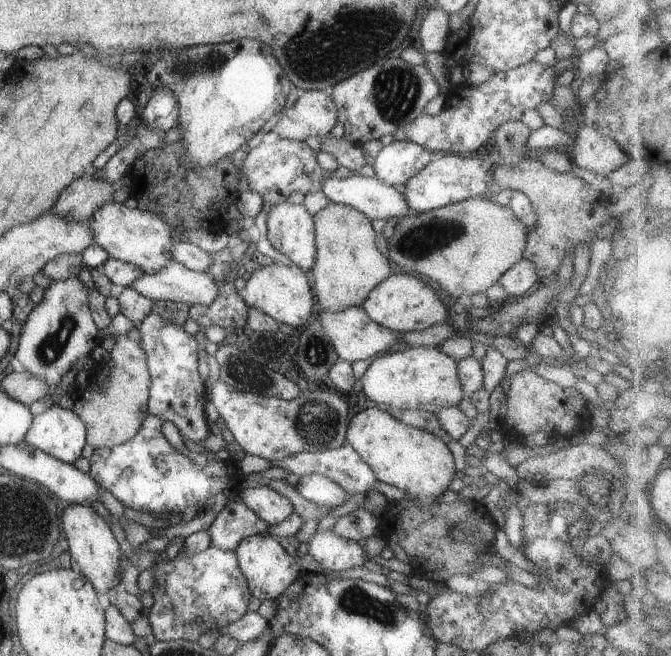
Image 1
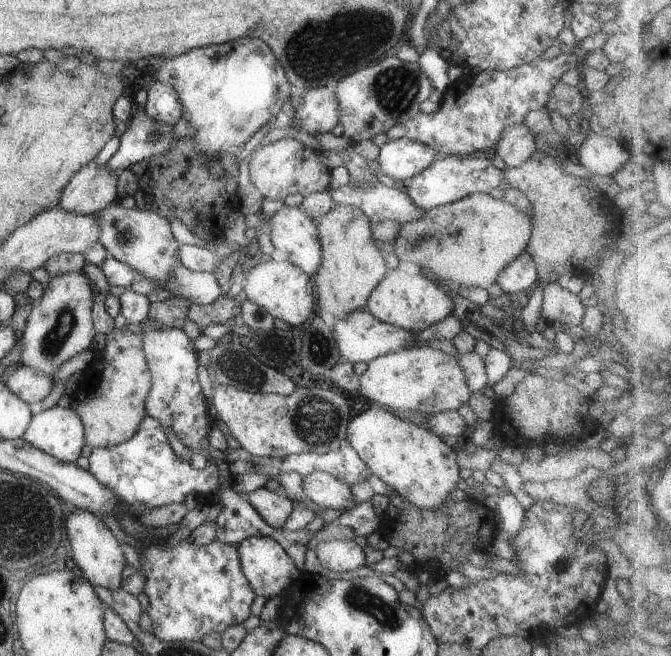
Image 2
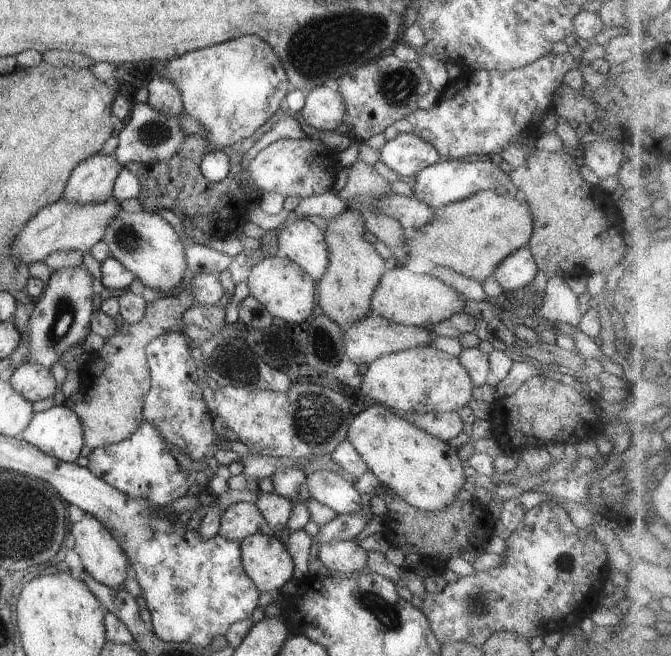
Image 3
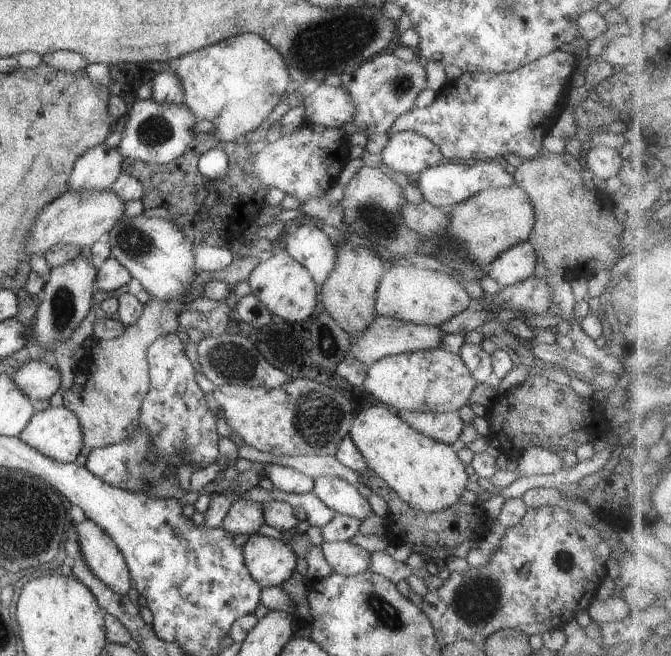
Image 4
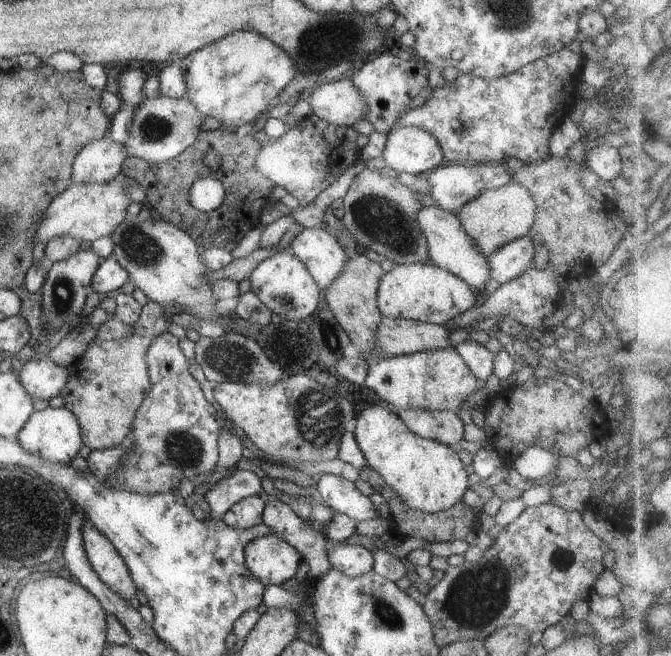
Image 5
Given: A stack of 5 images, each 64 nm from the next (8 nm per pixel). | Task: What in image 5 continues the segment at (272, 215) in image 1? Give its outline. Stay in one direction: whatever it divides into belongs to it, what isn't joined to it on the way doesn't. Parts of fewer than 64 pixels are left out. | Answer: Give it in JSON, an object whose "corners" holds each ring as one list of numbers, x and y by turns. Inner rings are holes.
{"corners":[[307,226,290,243,290,252,306,265,322,292,340,276,349,261,344,247,323,226]]}

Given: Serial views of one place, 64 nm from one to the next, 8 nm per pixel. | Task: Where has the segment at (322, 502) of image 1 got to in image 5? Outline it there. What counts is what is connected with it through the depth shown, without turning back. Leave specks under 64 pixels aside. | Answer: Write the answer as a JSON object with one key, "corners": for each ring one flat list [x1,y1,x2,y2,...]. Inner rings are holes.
{"corners":[[326,473,318,476,315,483,319,495,338,513,357,521,381,517,370,497,360,493,351,480]]}

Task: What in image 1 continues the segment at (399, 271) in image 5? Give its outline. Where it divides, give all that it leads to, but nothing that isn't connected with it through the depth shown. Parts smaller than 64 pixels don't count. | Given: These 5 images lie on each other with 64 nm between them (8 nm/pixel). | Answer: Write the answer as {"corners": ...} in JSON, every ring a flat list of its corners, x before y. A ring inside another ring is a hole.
{"corners":[[392,273,370,292,361,307,374,322,403,334,421,331,447,322,448,308,440,299,439,294,437,290,426,284,425,280,420,278,418,274]]}

